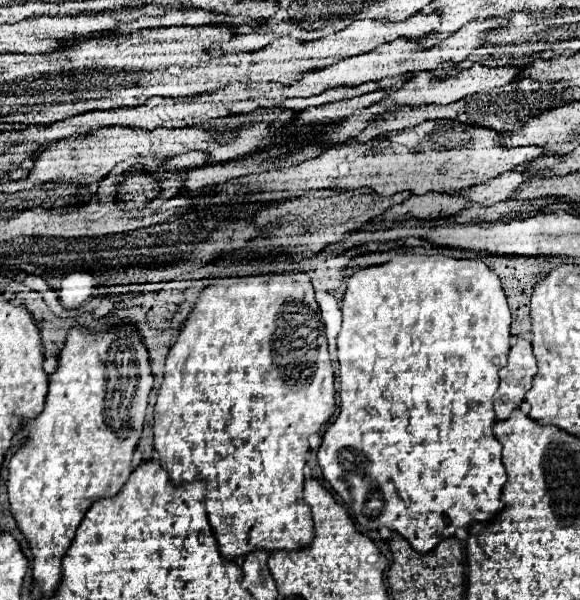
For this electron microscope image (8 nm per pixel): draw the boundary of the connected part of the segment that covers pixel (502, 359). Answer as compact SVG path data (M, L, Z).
M396 255L396 259L386 265L356 269L352 277L346 277L346 285L348 289L342 301L344 321L338 335L340 411L322 437L322 445L318 449L318 465L330 487L340 495L346 505L350 505L354 521L360 527L388 527L390 531L402 535L418 553L430 553L442 539L454 537L456 529L470 529L474 523L490 523L504 509L500 497L508 477L500 457L500 443L496 441L492 431L496 423L492 403L494 393L500 385L498 371L506 365L508 351L512 347L510 309L506 303L506 295L502 291L498 275L494 275L482 259L452 259L444 255Z

